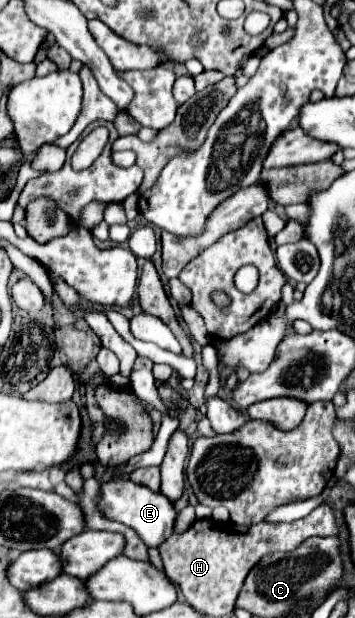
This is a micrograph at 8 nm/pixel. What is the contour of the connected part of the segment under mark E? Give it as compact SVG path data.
M124 478L124 480L112 480L112 482L102 484L100 496L102 496L102 500L100 500L102 512L108 518L134 528L146 546L158 546L168 536L174 534L174 524L176 524L178 512L176 512L172 500L168 500L162 492L152 492L146 486L134 484L132 480Z

